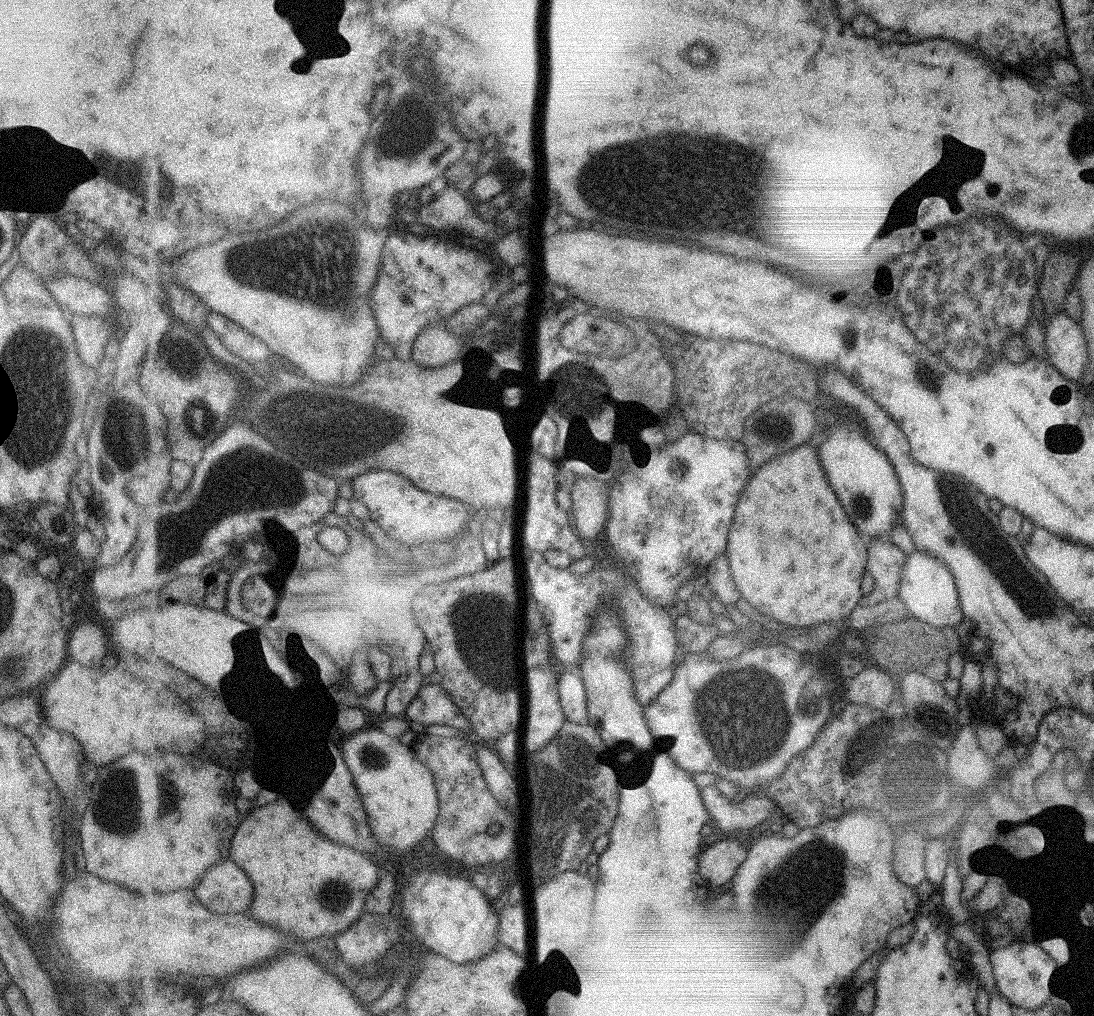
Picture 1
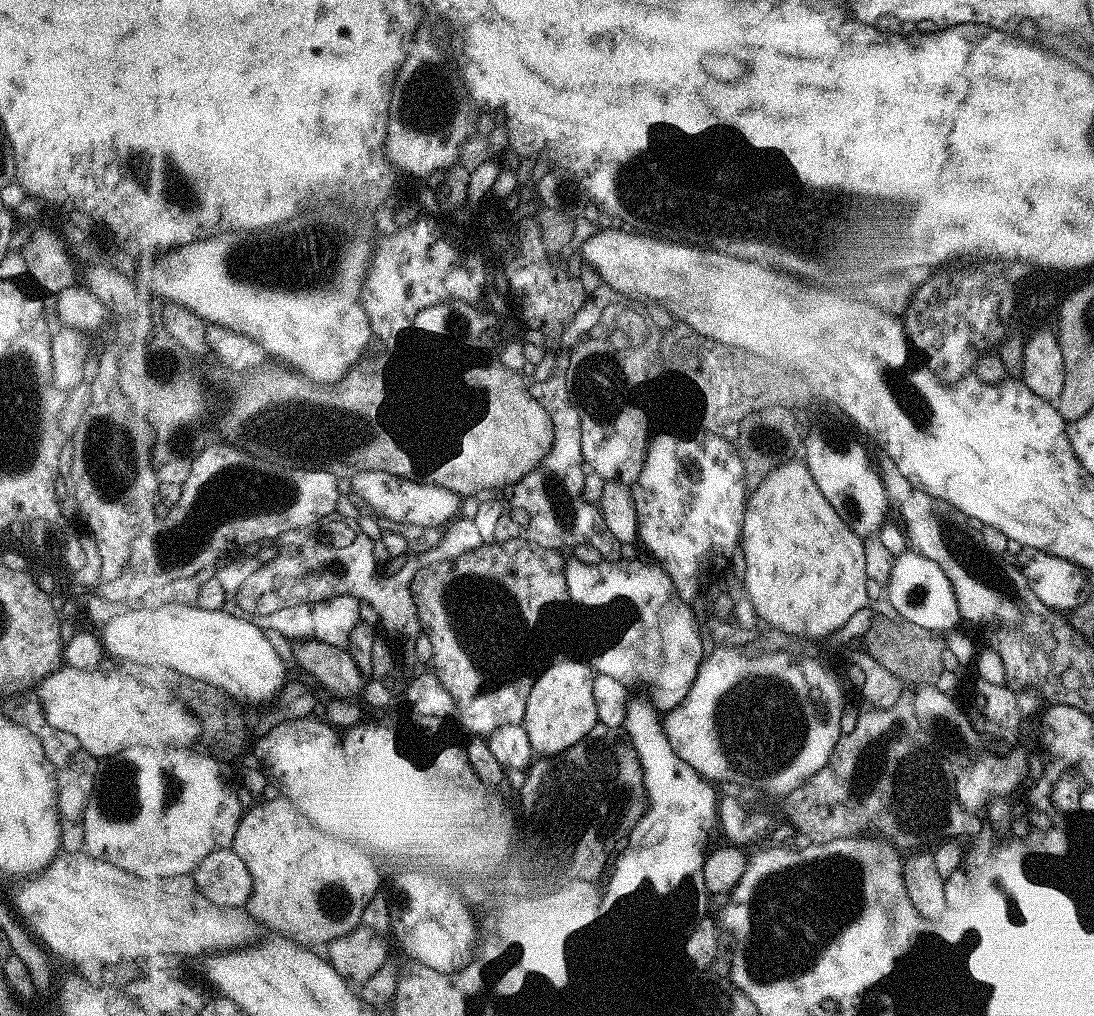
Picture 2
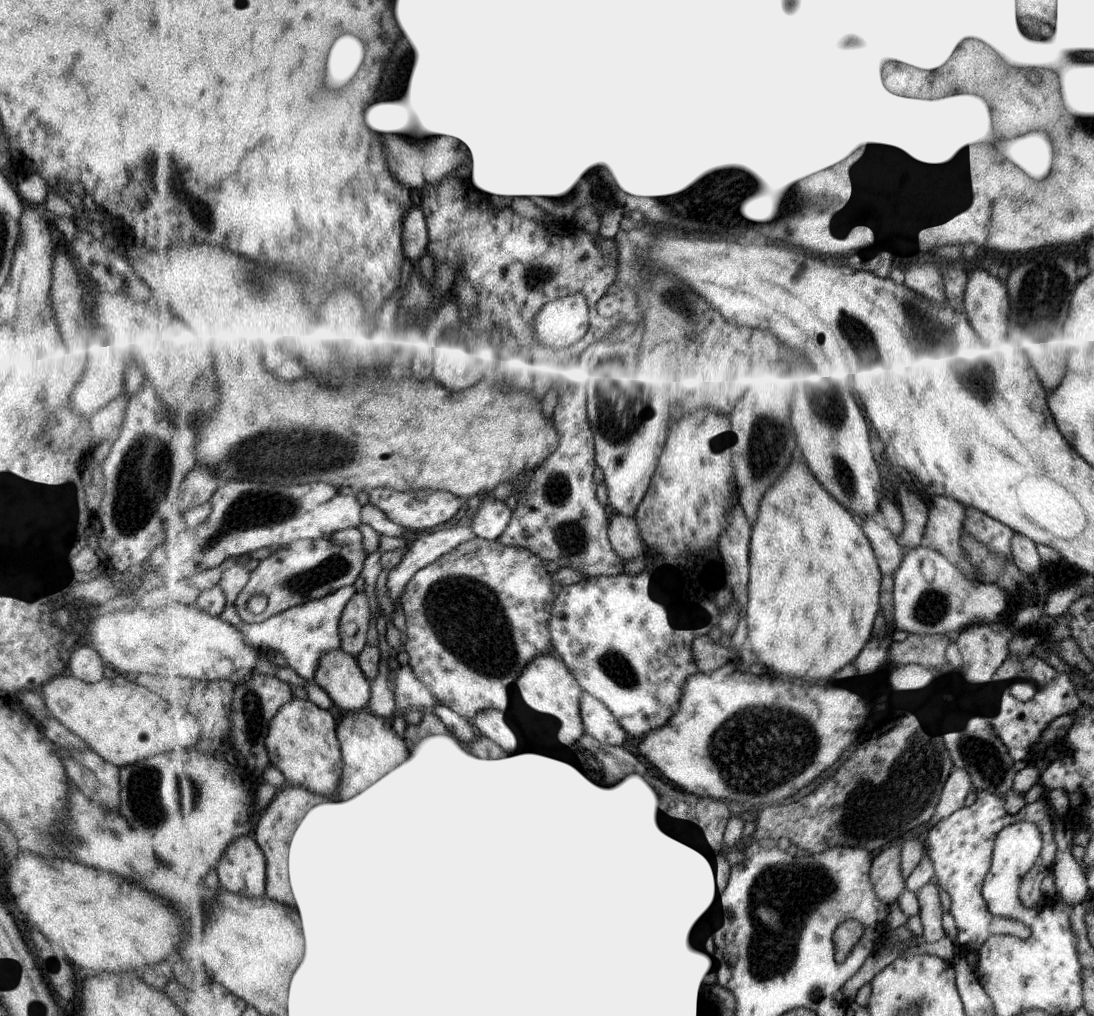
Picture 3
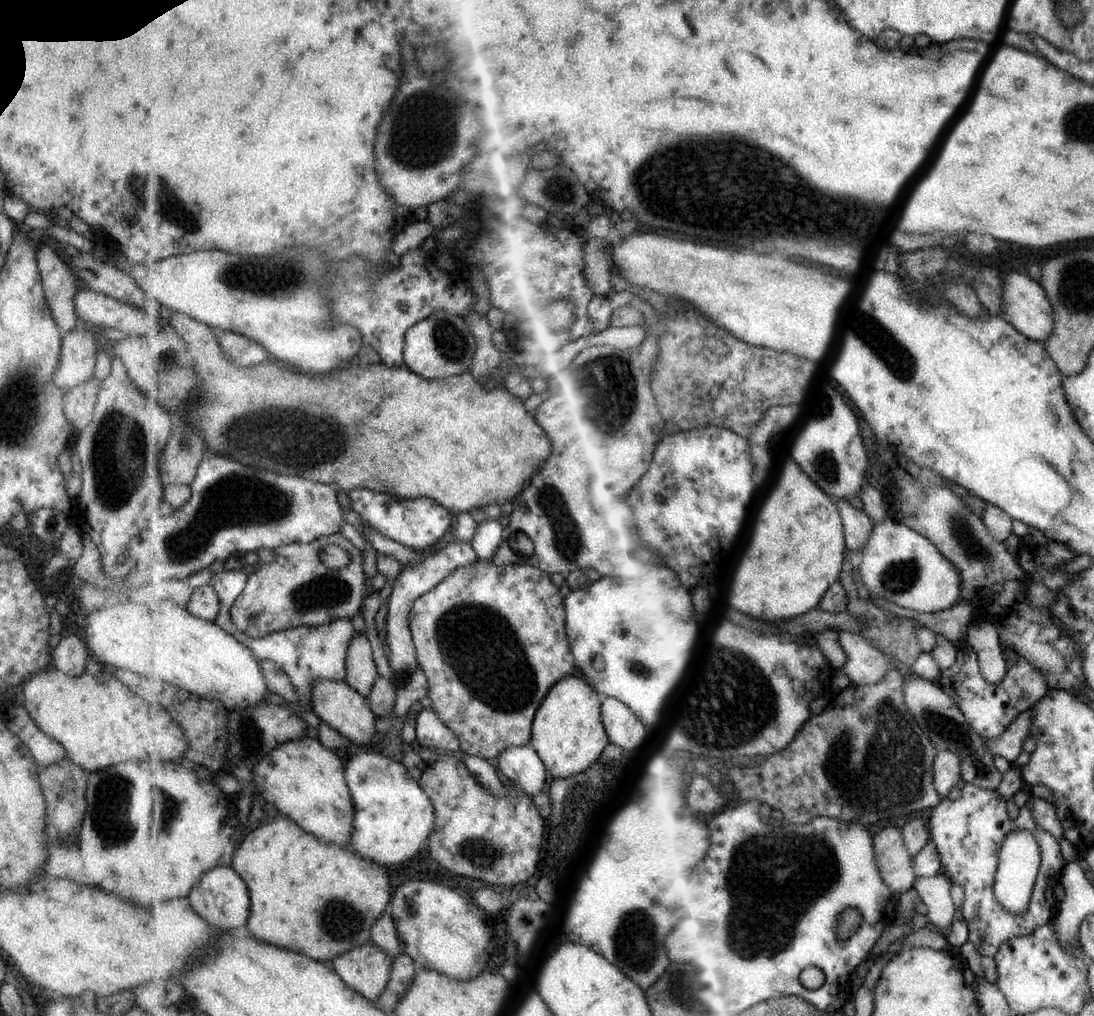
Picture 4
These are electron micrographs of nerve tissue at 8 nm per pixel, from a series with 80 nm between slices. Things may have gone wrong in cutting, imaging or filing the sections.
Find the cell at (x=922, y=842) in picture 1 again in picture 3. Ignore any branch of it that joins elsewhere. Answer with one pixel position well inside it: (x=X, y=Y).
(x=887, y=871)

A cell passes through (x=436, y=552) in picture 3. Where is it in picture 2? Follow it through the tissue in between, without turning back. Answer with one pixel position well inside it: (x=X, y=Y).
(x=306, y=572)

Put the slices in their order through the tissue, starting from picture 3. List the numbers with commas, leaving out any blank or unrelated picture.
3, 4, 2, 1

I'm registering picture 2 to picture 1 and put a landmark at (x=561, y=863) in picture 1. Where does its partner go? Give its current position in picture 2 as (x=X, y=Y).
(x=581, y=870)

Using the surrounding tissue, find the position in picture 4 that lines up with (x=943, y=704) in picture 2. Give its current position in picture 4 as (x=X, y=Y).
(x=929, y=687)

